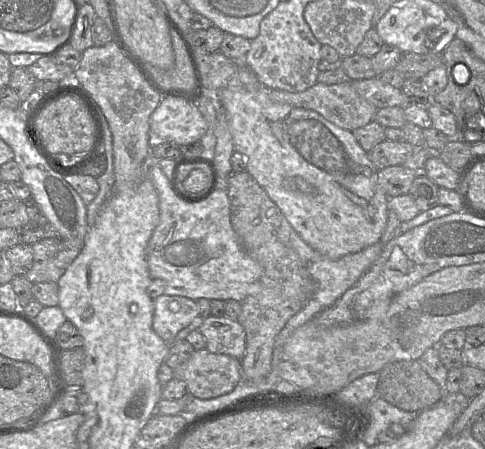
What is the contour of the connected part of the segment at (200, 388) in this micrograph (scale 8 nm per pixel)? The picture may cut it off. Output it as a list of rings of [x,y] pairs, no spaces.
[[[207,349],[195,350],[192,356],[176,369],[173,369],[174,378],[185,382],[187,393],[198,399],[212,399],[230,393],[242,377],[241,360],[224,354],[211,353]]]

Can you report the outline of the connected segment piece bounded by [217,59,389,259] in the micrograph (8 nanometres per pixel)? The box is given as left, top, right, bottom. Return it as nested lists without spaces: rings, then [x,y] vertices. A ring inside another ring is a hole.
[[[244,59],[240,61],[238,78],[242,85],[226,87],[217,92],[218,100],[220,101],[223,111],[227,115],[228,124],[233,137],[234,149],[245,156],[247,172],[249,172],[257,183],[266,191],[270,199],[284,214],[295,232],[311,248],[330,259],[339,259],[378,243],[388,221],[387,203],[389,197],[378,182],[379,170],[372,164],[368,158],[367,152],[357,142],[352,131],[334,125],[315,111],[272,102],[268,97],[268,89],[272,88],[265,86],[258,80],[256,75],[246,66]]]

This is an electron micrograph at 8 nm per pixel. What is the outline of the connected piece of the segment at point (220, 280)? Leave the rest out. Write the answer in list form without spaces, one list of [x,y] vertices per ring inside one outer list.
[[[153,160],[147,171],[159,197],[159,222],[148,242],[146,249],[149,273],[152,279],[166,282],[164,294],[183,296],[192,300],[237,300],[261,291],[262,269],[242,249],[239,239],[231,224],[230,199],[227,189],[217,188],[199,202],[186,202],[175,195],[169,184],[169,178],[159,166],[160,160]]]

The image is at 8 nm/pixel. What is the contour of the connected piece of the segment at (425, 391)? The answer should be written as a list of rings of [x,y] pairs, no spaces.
[[[400,360],[389,363],[378,374],[377,396],[404,411],[419,413],[442,399],[440,387],[422,369],[418,360]]]

